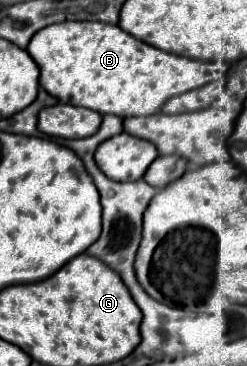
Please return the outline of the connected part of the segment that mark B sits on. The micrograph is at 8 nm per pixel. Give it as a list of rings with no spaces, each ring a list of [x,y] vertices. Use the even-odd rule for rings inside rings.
[[[64,21],[40,29],[30,45],[26,47],[30,57],[40,67],[40,87],[56,97],[60,103],[72,103],[76,107],[86,107],[98,111],[100,115],[118,115],[118,117],[142,117],[154,115],[162,105],[176,95],[204,87],[210,81],[222,79],[226,73],[226,63],[222,61],[198,61],[172,53],[164,53],[144,41],[134,39],[130,33],[122,31],[118,25],[108,25],[100,21]]]

